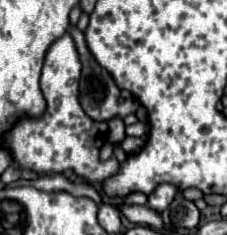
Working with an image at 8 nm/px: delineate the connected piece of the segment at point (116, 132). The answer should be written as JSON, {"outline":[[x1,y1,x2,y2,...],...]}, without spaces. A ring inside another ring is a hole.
{"outline":[[113,118,107,122,109,124,109,138,111,142,121,142,125,138,125,124,121,118]]}

